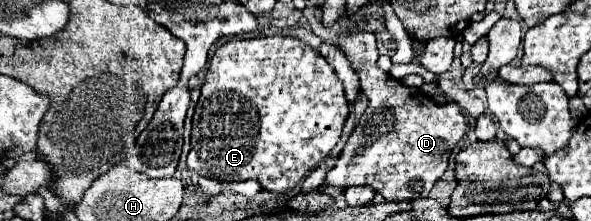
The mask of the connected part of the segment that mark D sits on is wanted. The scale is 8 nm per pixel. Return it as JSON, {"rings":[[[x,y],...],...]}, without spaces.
{"rings":[[[355,27],[349,31],[339,33],[339,47],[347,53],[347,59],[351,61],[353,69],[359,75],[361,81],[361,91],[367,95],[369,105],[351,133],[345,149],[341,151],[337,165],[327,173],[327,183],[329,185],[339,185],[339,187],[357,187],[357,185],[367,185],[373,187],[377,193],[381,193],[387,201],[413,201],[427,197],[433,183],[445,173],[447,161],[449,161],[449,151],[461,141],[461,137],[467,131],[465,117],[461,113],[461,107],[457,103],[435,103],[429,95],[425,95],[417,87],[407,87],[403,81],[391,77],[391,73],[385,73],[377,65],[377,45],[375,45],[375,35]]]}

